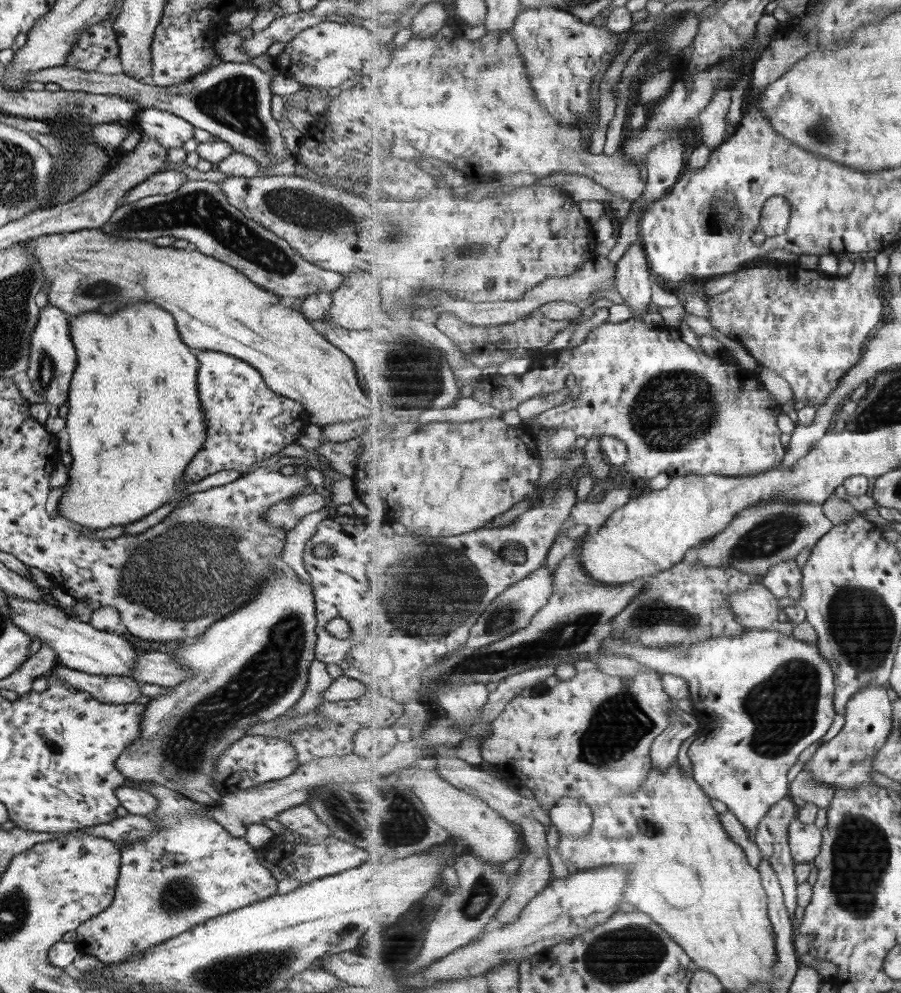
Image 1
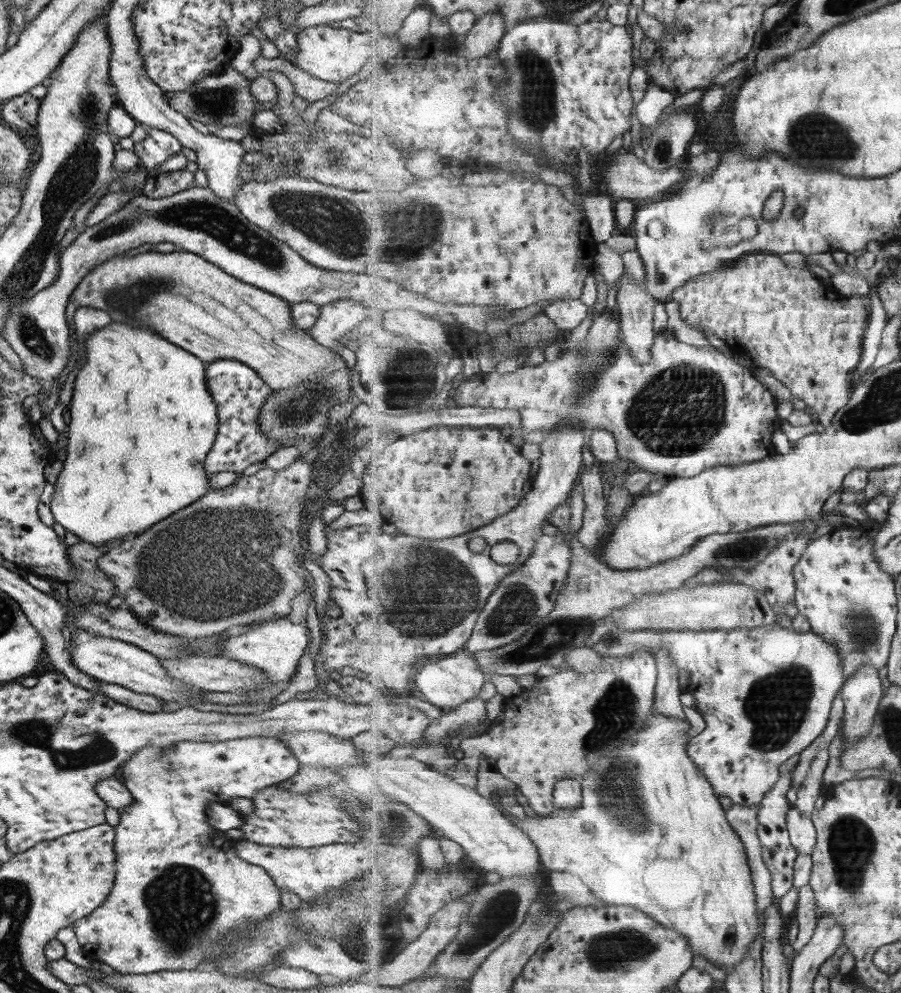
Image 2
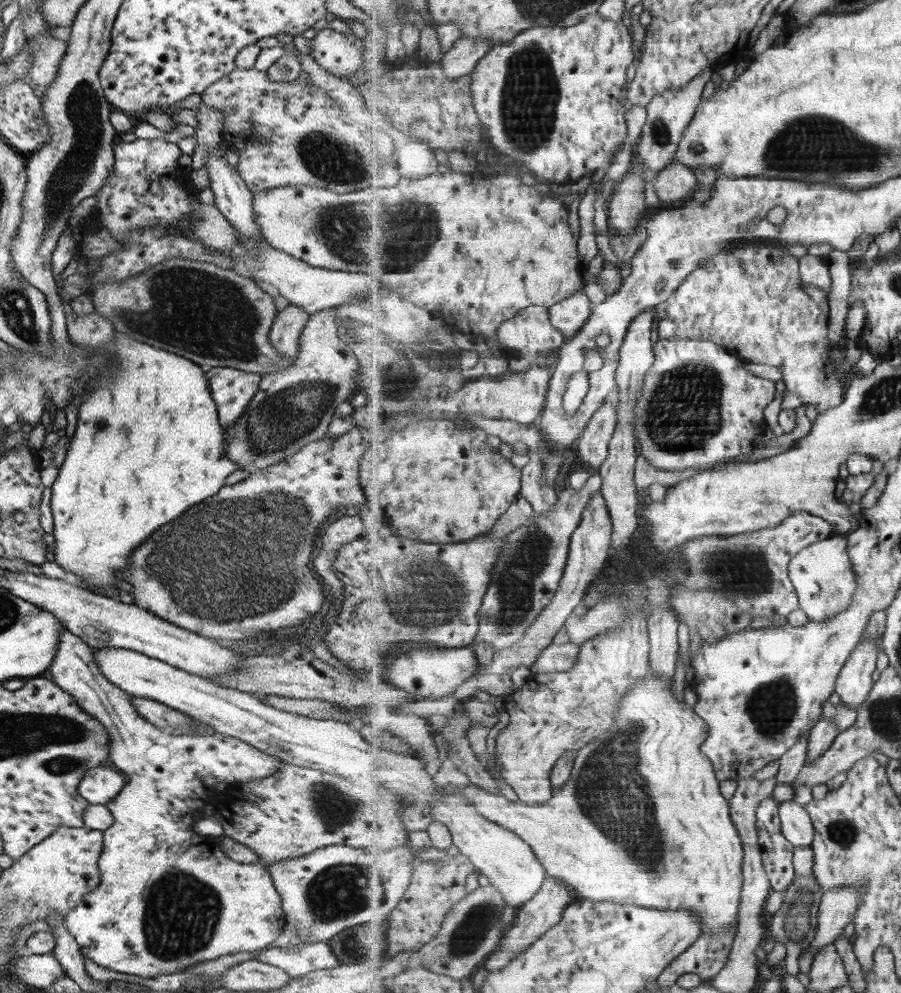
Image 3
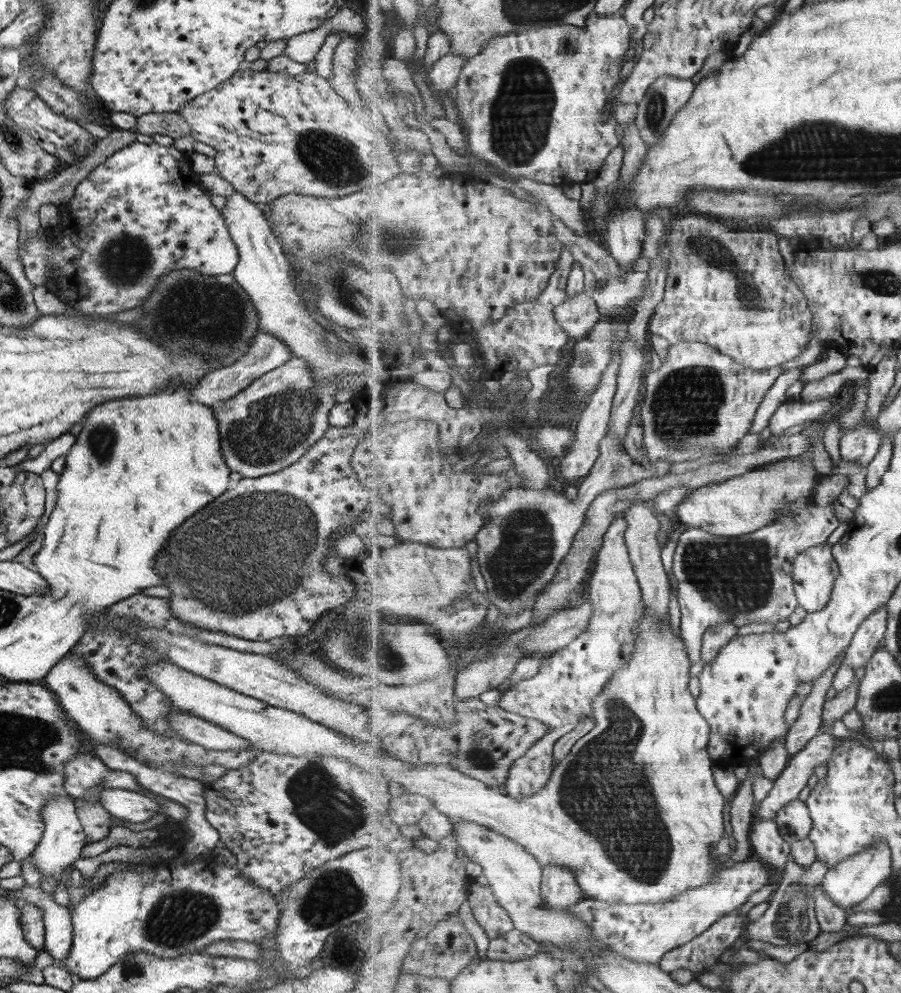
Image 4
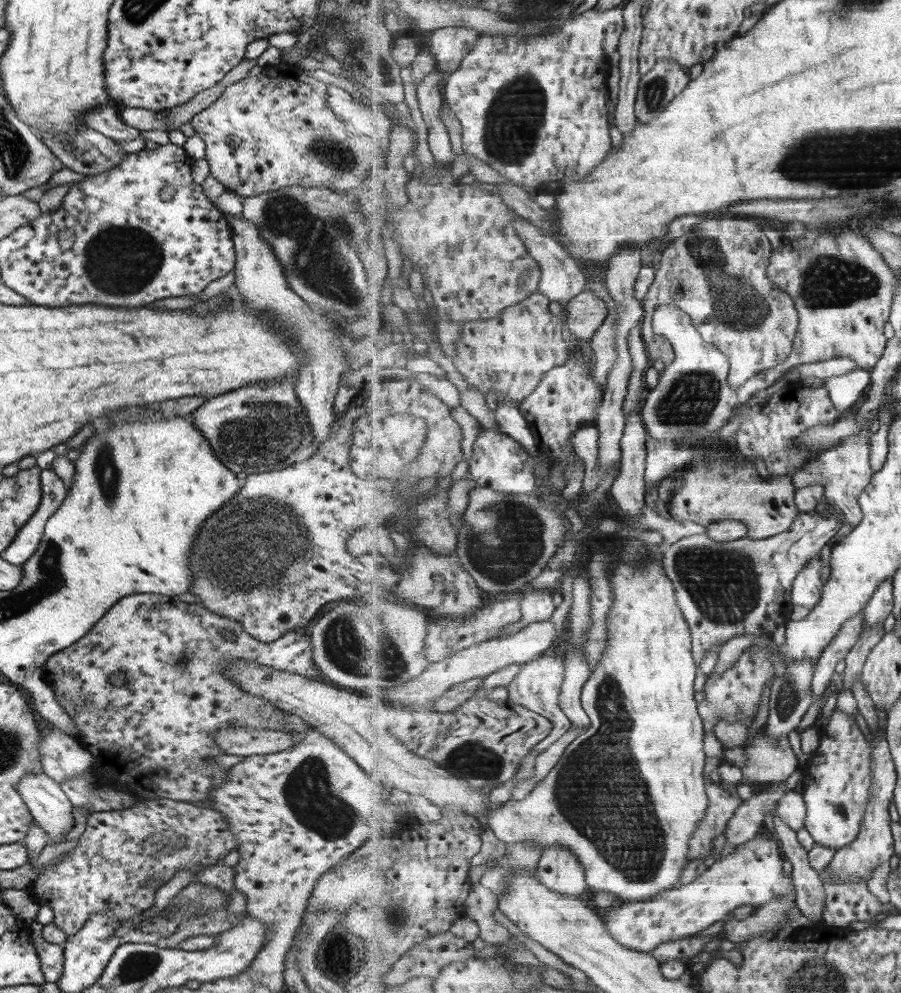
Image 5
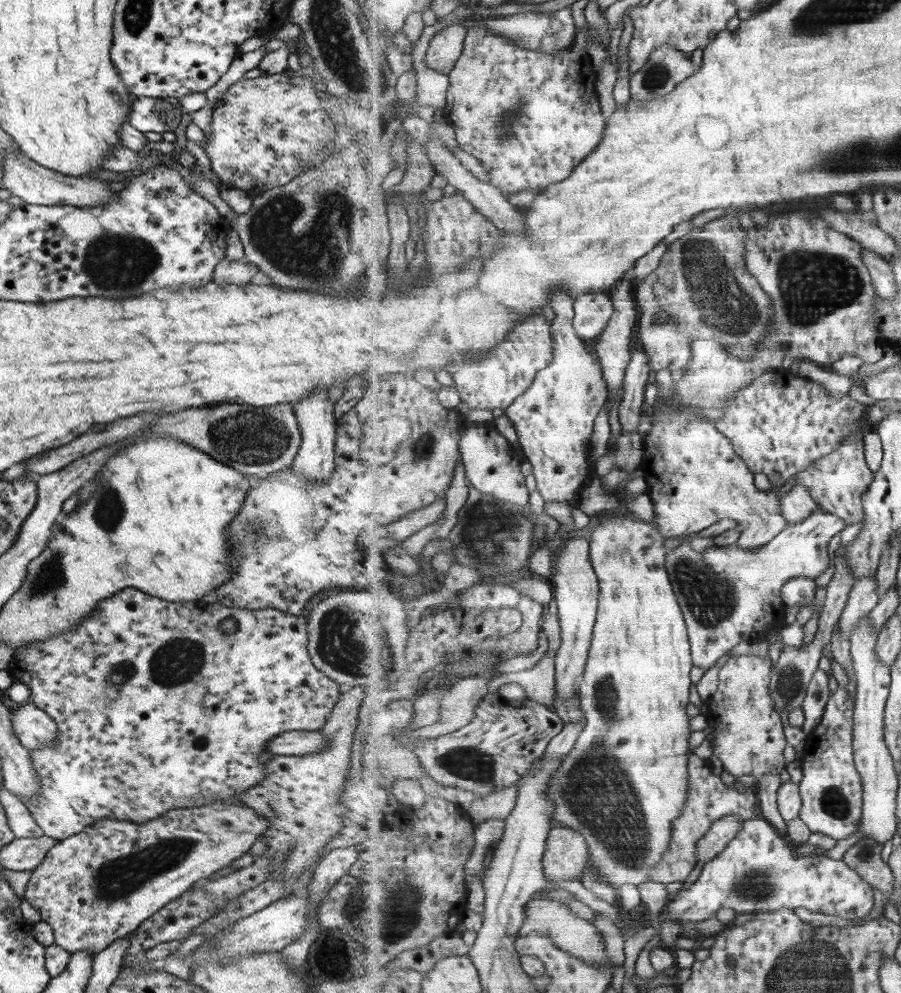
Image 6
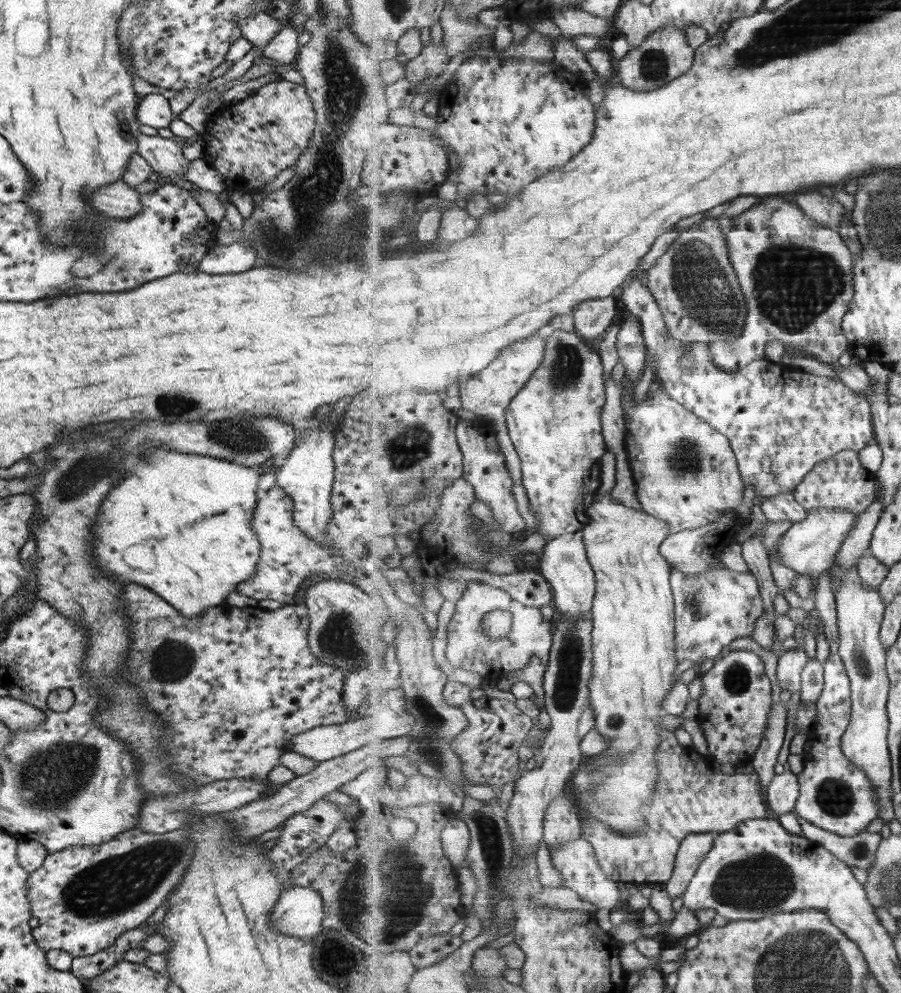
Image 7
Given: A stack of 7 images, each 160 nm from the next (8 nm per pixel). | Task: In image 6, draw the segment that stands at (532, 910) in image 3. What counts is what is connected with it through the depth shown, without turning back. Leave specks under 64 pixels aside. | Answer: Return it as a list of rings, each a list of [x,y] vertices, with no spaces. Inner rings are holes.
[[[553,823],[544,854],[546,879],[579,881],[589,863],[585,836],[570,826]]]

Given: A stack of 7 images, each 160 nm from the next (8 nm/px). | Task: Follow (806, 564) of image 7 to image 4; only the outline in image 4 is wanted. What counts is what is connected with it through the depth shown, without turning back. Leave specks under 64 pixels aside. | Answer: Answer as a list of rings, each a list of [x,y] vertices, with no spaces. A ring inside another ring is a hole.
[[[809,503],[806,506],[800,506],[795,509],[788,517],[780,518],[778,521],[775,520],[773,524],[766,526],[764,529],[756,530],[751,534],[745,534],[745,536],[740,537],[722,537],[716,534],[711,534],[709,531],[695,528],[688,529],[681,532],[679,535],[679,540],[676,545],[675,553],[673,555],[673,565],[672,572],[677,578],[678,582],[678,596],[677,600],[679,602],[679,607],[681,610],[681,636],[685,640],[685,646],[687,646],[688,655],[692,663],[699,662],[701,658],[701,650],[704,646],[704,636],[708,633],[708,630],[719,623],[731,623],[739,628],[742,626],[747,626],[749,623],[756,624],[761,628],[766,622],[776,623],[779,620],[788,619],[796,612],[797,609],[801,608],[800,602],[798,601],[798,596],[796,595],[796,590],[794,589],[794,577],[793,569],[794,562],[796,558],[804,553],[805,550],[811,549],[814,546],[821,545],[829,540],[829,536],[837,530],[839,526],[839,520],[837,516],[833,513],[831,508],[821,508]]]

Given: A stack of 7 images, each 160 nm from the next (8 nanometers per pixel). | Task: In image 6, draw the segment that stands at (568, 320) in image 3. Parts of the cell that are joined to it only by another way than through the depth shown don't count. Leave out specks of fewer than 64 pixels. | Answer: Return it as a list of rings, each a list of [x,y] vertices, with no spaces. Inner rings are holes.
[[[580,294],[574,299],[574,327],[581,338],[595,338],[608,328],[614,315],[614,304],[610,294]]]

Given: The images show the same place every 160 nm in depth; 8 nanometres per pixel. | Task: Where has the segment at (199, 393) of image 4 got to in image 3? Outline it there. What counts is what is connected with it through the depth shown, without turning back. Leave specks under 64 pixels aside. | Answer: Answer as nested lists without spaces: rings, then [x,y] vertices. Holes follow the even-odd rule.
[[[287,305],[276,314],[268,332],[269,342],[281,358],[294,358],[298,350],[298,338],[308,314],[298,306]]]

